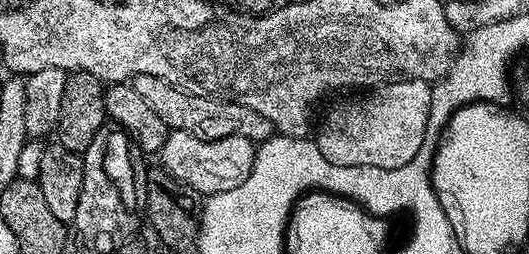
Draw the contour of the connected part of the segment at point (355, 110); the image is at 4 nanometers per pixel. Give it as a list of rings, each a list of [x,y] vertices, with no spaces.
[[[400,79],[396,83],[385,83],[361,95],[364,95],[361,99],[348,99],[345,103],[340,103],[337,107],[330,108],[328,116],[321,121],[320,128],[317,129],[316,135],[314,131],[314,142],[316,148],[322,153],[322,157],[326,157],[326,161],[330,161],[334,165],[342,165],[343,167],[377,167],[378,169],[398,169],[402,165],[414,161],[414,153],[418,153],[418,149],[422,149],[422,137],[426,137],[426,125],[430,117],[432,87],[429,83],[421,79]]]

